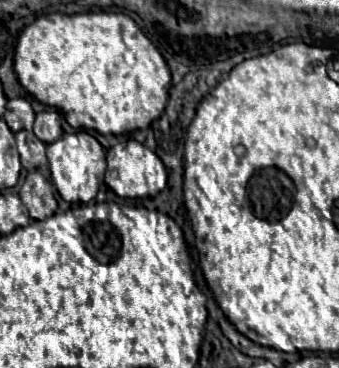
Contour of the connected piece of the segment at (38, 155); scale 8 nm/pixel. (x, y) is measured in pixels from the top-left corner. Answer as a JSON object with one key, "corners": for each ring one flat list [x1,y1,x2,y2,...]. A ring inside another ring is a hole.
{"corners":[[18,131,16,133,16,143,18,143,18,151,22,157,22,167,26,167,28,171,36,171,36,169,44,169,46,167,46,155,42,145,30,135,30,131]]}

